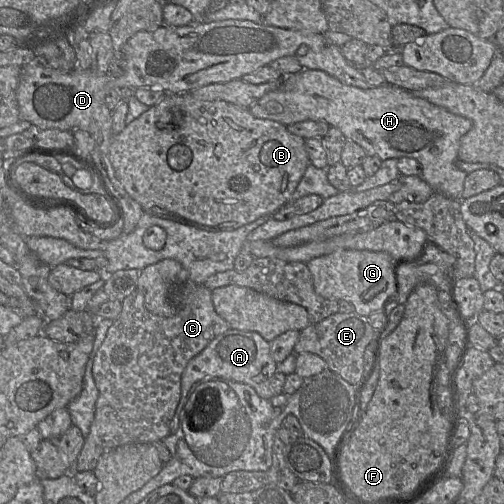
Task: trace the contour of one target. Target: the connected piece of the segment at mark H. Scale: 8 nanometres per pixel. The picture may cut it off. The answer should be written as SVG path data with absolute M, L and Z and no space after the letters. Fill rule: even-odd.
M302 69L284 77L278 88L263 95L248 110L255 118L276 121L284 126L307 120L324 121L329 126L338 128L347 140L360 145L367 156L378 157L382 161L401 157L413 158L421 164L421 177L435 192L461 200L467 173L456 166L456 161L460 140L472 128L472 121L432 104L409 90L388 83L362 89L347 85L324 71Z

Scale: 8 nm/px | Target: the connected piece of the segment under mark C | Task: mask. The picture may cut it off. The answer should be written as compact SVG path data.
M185 281L171 290L175 314L160 317L145 308L144 294L136 289L122 300L122 311L112 322L106 337L93 358L92 375L99 395L94 418L74 471L93 471L100 456L108 450L129 443L158 443L172 434L172 421L181 397L181 376L188 362L216 336L230 329L214 310L211 291L201 284Z

